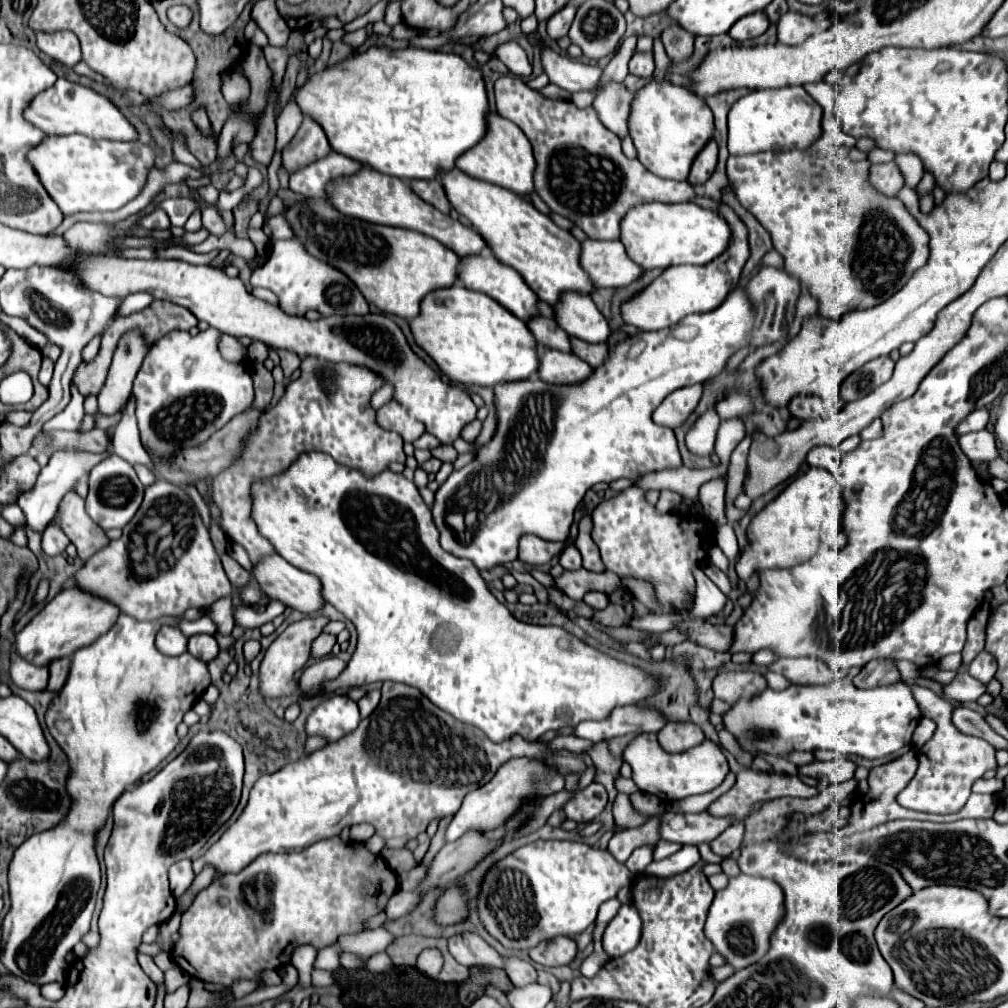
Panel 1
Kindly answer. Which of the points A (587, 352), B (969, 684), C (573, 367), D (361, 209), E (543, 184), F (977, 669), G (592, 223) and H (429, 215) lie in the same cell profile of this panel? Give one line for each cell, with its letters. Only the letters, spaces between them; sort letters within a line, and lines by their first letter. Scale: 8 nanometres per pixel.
A
B
C
D H
E G
F

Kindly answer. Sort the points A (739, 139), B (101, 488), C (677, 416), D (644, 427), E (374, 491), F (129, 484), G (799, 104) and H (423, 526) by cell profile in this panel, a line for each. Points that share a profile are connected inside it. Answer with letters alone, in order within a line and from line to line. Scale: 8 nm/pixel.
A G
B F
C
D
E H

